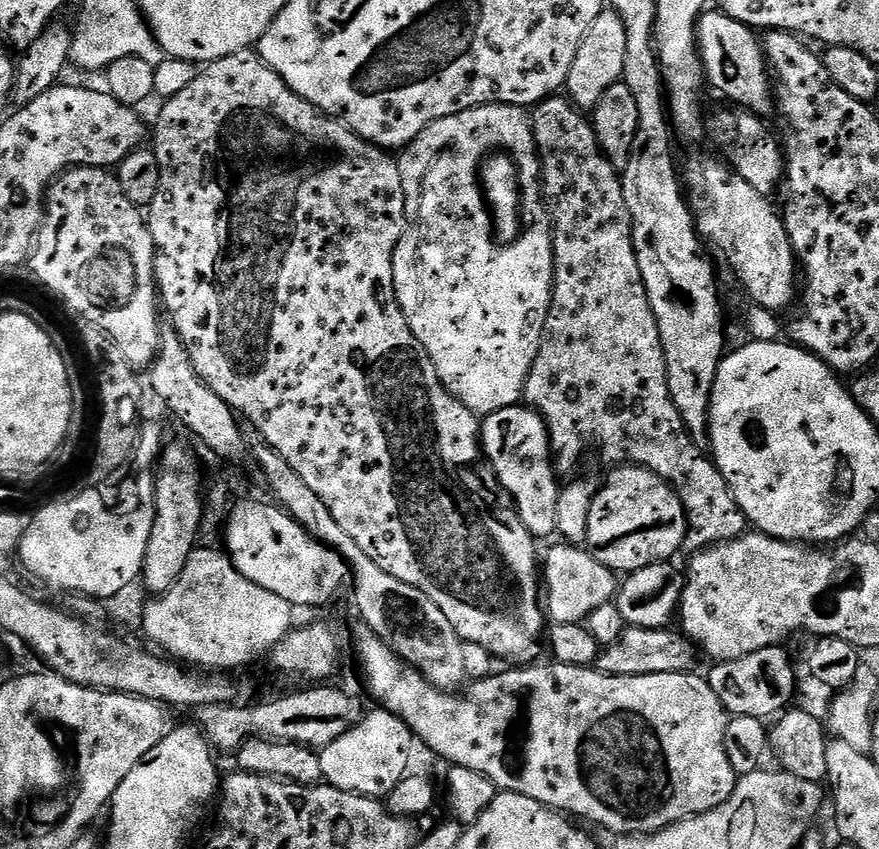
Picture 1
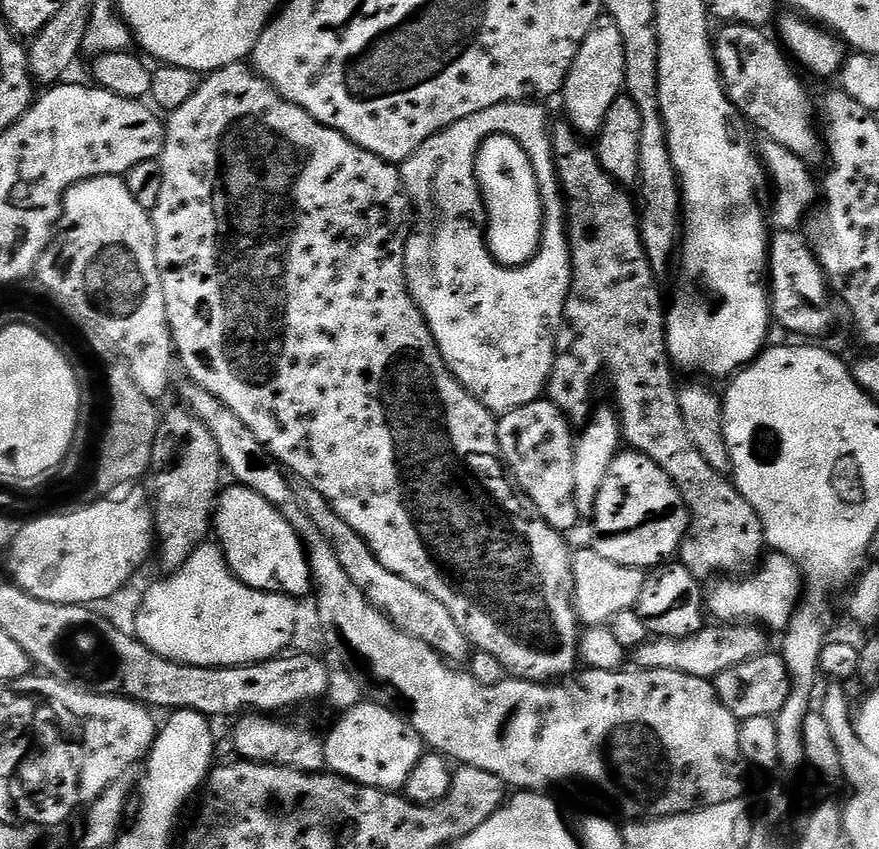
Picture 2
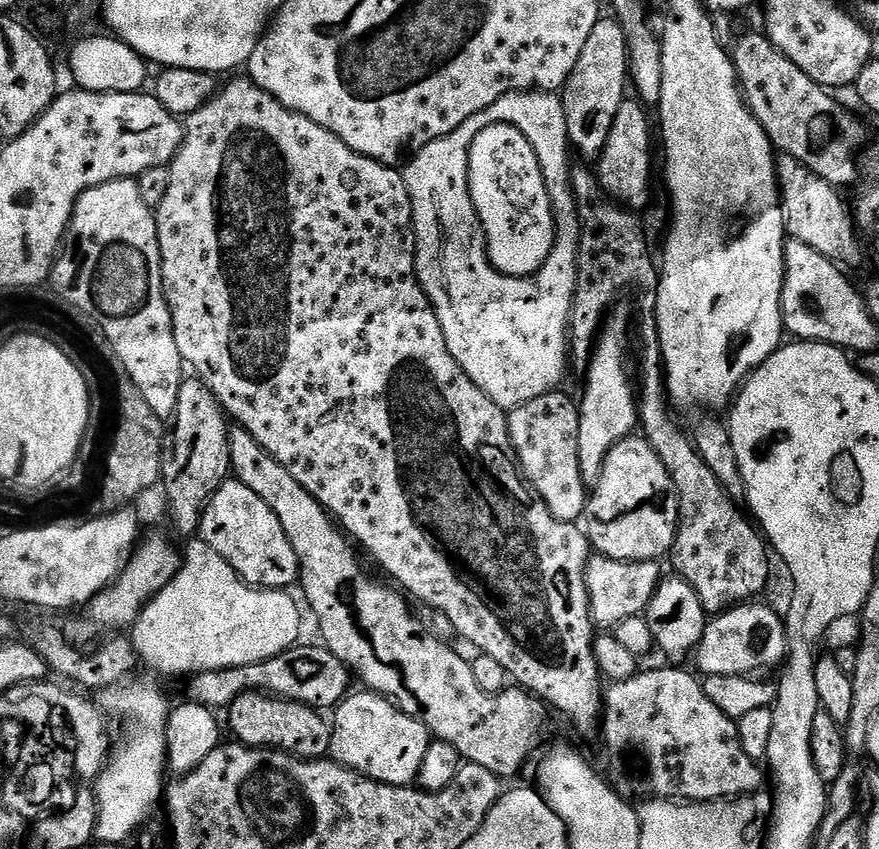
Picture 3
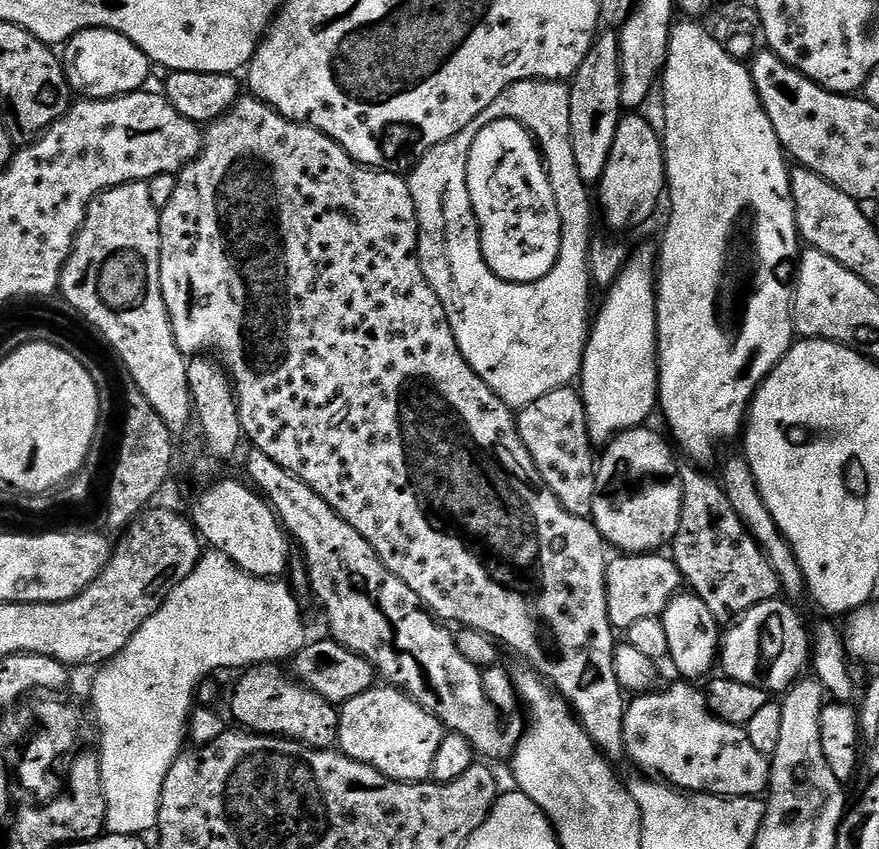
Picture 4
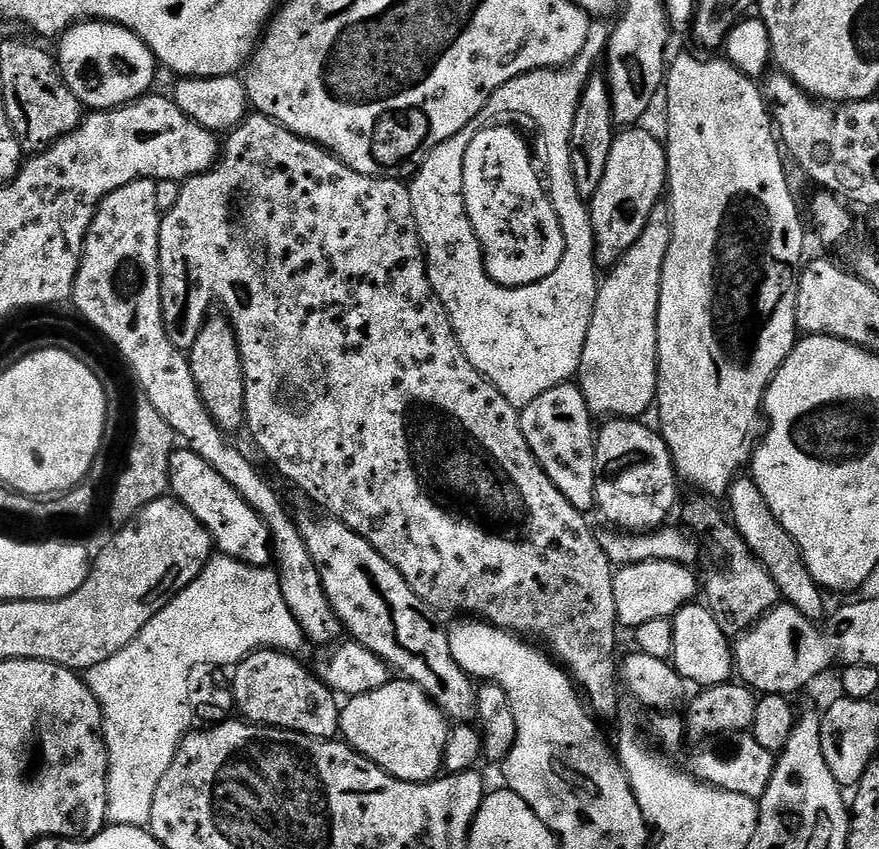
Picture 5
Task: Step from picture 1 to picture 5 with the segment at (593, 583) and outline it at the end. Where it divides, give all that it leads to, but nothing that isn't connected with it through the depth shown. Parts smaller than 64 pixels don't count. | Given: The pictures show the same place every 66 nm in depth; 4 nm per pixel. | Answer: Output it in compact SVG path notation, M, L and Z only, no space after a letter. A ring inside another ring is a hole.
M638 562L625 568L617 567L612 578L616 618L621 629L634 630L642 622L654 622L654 618L667 620L676 615L687 604L693 603L701 591L702 584L686 564L674 562Z

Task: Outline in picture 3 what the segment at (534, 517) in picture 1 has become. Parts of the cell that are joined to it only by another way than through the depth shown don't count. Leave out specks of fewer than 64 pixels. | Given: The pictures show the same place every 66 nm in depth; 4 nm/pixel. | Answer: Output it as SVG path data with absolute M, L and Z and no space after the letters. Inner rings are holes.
M557 390L542 394L542 398L534 398L534 402L526 402L522 406L508 412L508 433L512 439L512 448L523 475L529 484L536 489L554 518L567 524L576 524L585 515L590 495L589 485L582 478L582 466L578 465L578 422L580 409L575 399L563 396L563 391Z

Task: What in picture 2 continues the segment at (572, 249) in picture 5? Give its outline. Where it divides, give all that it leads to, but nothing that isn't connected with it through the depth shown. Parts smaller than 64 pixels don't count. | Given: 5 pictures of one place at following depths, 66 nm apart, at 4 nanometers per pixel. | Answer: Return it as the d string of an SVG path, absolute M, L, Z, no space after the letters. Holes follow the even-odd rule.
M509 102L507 104L499 104L498 106L490 106L490 110L478 110L478 114L470 114L470 118L462 118L458 122L454 122L450 126L446 126L446 130L442 130L438 135L427 139L426 142L422 142L422 146L418 146L418 150L414 150L412 157L409 160L403 161L402 164L404 186L410 195L414 209L414 231L408 238L406 254L404 255L404 273L408 279L408 289L414 298L414 302L419 306L420 312L424 316L424 321L432 329L432 336L436 340L438 347L440 347L442 358L446 362L446 366L454 374L454 378L471 396L478 398L478 402L482 402L482 406L489 408L493 414L503 414L514 410L518 406L526 406L545 395L548 387L548 375L552 373L554 358L556 357L554 325L561 319L564 313L564 303L568 300L568 290L572 281L572 259L570 258L570 250L568 249L568 218L564 211L564 194L558 190L556 165L552 162L550 123L548 124L547 114L540 112L540 108L536 104L539 103ZM496 133L507 133L521 144L526 154L532 160L533 170L536 172L536 179L542 185L543 195L548 198L553 195L552 205L549 203L546 208L546 219L541 230L540 248L527 264L523 264L520 267L504 267L499 264L489 252L488 242L485 240L485 206L481 199L480 187L476 181L475 164L480 145L484 140Z

